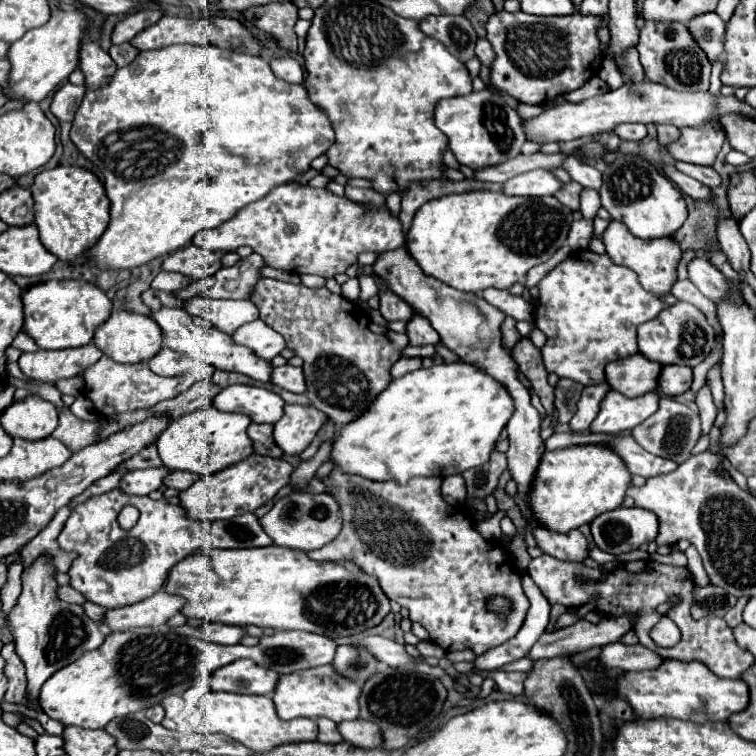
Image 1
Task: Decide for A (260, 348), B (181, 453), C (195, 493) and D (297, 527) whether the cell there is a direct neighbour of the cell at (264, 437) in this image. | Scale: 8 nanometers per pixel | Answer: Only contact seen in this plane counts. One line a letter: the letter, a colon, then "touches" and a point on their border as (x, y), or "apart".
A: apart
B: touches (250, 438)
C: touches (267, 455)
D: apart

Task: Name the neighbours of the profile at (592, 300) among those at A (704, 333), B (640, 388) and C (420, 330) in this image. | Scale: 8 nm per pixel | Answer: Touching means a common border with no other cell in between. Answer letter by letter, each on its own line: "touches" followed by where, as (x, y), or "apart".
A: touches (646, 321)
B: touches (615, 359)
C: apart

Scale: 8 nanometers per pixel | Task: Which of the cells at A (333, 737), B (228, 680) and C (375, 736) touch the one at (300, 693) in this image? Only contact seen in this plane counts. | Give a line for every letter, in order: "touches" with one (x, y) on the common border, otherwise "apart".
A: touches (329, 718)
B: touches (277, 683)
C: touches (348, 720)

